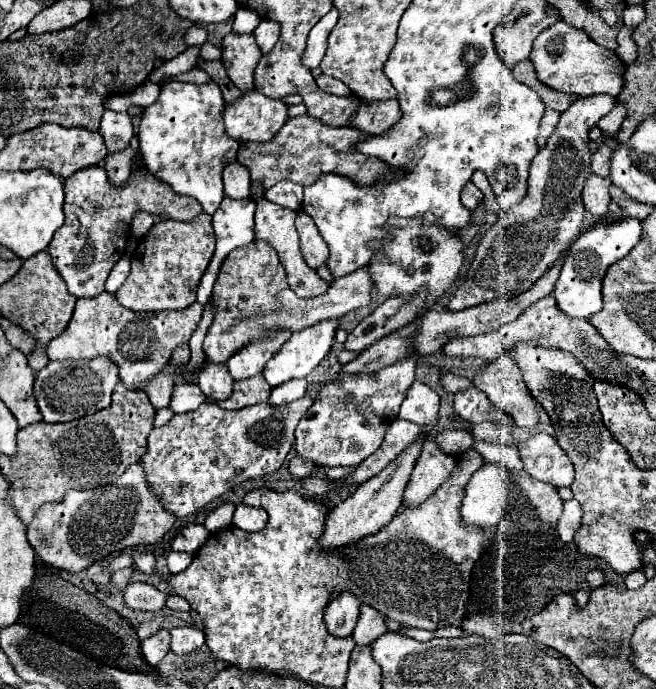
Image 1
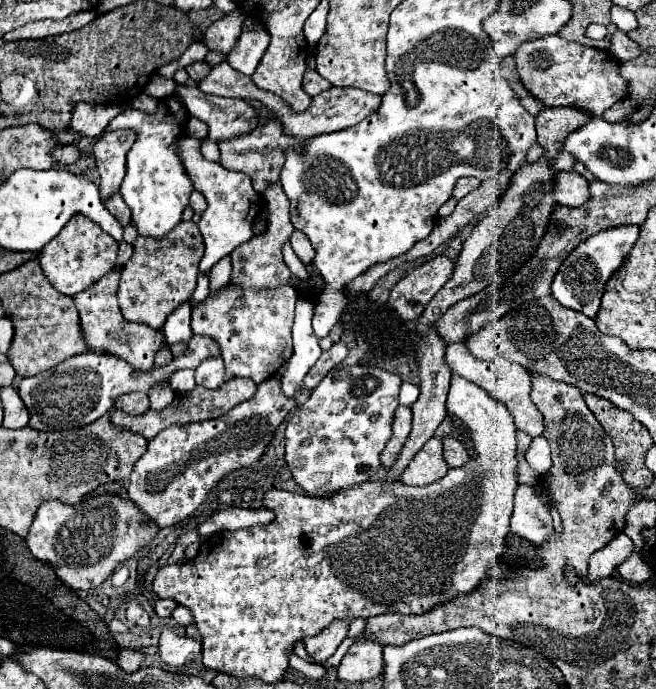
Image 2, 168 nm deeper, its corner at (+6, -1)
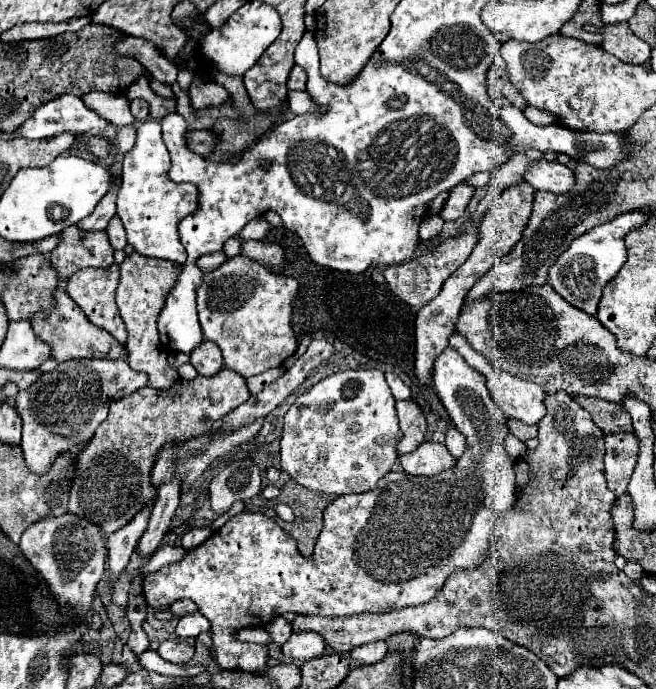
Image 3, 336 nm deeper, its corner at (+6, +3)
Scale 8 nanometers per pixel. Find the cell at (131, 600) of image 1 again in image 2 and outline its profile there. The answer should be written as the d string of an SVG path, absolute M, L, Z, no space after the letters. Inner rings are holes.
M158 599L154 611L158 617L170 617L176 607L178 607L178 603L174 599Z

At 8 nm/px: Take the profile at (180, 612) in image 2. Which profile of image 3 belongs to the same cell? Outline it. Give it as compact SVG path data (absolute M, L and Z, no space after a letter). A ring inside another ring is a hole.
M196 611L196 613L190 613L190 615L186 615L178 621L176 635L178 637L196 637L202 631L208 631L208 629L210 629L210 621L202 613Z

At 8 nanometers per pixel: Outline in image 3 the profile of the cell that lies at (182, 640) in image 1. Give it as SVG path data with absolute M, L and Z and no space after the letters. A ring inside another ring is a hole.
M166 639L160 643L158 653L162 659L170 661L170 663L188 663L194 657L194 647L188 645L186 641L176 641L176 639Z

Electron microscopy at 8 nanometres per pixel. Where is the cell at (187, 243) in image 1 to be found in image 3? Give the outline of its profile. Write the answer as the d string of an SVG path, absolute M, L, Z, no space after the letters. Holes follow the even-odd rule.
M140 253L128 255L124 259L124 263L120 265L122 277L120 277L120 285L116 289L116 303L118 303L120 315L126 323L126 329L128 329L128 343L126 343L128 363L132 369L148 373L148 379L150 379L148 387L152 387L152 389L168 389L178 379L178 371L168 367L168 363L166 363L168 355L164 353L164 349L160 345L156 321L158 321L158 313L166 301L166 293L170 293L170 289L174 287L174 281L178 279L180 267L182 267L182 263L162 261L162 259L154 259L154 257L142 257Z

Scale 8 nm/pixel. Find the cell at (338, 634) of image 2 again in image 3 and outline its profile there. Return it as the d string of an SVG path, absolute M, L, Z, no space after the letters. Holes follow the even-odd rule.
M294 631L290 639L282 645L282 653L290 659L300 659L300 661L310 661L320 657L326 651L326 641L318 637L318 633L298 633Z

